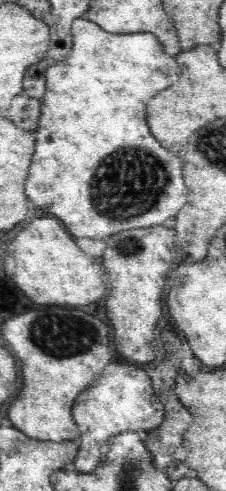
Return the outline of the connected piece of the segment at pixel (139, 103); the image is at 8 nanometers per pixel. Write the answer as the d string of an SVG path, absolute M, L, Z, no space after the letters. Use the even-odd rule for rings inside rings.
M84 17L76 18L72 24L73 48L67 60L62 60L50 66L46 72L47 94L43 95L43 114L41 114L41 122L39 122L39 130L37 130L37 150L33 156L33 162L29 167L29 176L25 188L27 188L27 196L31 202L35 202L35 206L45 208L49 214L53 214L55 218L59 218L63 222L63 226L67 226L67 230L71 234L75 234L77 238L107 238L111 234L117 234L121 230L131 230L131 228L147 228L147 226L157 226L163 224L167 218L173 218L181 208L183 208L183 200L187 200L187 188L183 184L183 162L181 158L177 158L175 154L171 154L169 150L165 150L151 134L149 124L147 124L147 100L151 100L151 96L155 96L157 92L161 92L175 84L179 80L181 69L176 61L176 57L169 56L163 52L162 44L159 44L157 36L150 32L140 33L110 33L105 32L98 24L92 23ZM145 150L145 154L139 156L109 156L109 154L131 154L131 152L139 152Z

